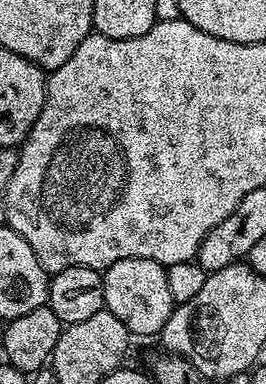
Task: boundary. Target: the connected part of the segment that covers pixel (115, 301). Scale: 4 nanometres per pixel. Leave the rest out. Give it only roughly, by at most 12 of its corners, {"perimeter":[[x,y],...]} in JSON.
{"perimeter":[[139,257],[103,272],[105,310],[156,336],[175,306],[163,264]]}

